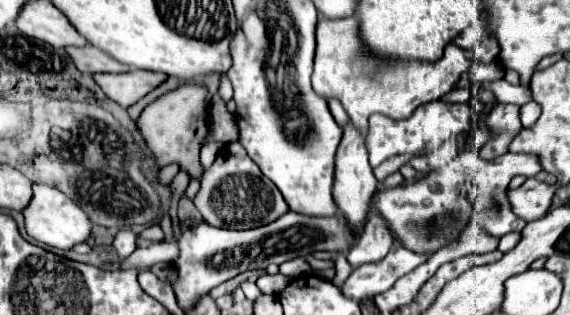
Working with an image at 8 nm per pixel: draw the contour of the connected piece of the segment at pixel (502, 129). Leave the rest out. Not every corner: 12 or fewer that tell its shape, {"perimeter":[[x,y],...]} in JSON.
{"perimeter":[[496,103],[486,121],[492,141],[482,159],[508,151],[520,131],[518,105]]}

